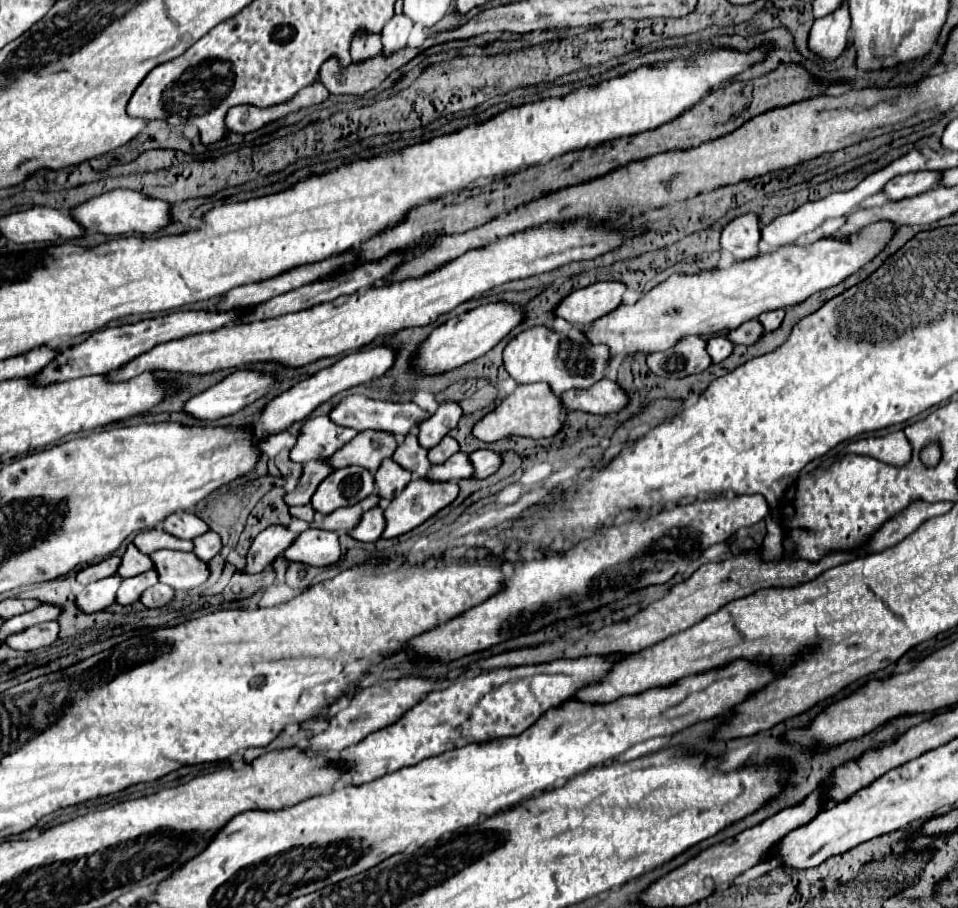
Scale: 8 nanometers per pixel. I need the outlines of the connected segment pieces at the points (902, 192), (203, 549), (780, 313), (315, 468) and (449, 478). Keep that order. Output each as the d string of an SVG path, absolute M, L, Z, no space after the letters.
M917 172L917 174L909 174L909 176L897 176L893 180L889 180L889 184L885 184L883 194L889 200L903 200L903 198L913 198L917 194L927 192L929 188L933 188L939 182L941 174L939 172Z
M213 530L197 536L197 538L193 540L193 544L195 544L195 550L193 550L195 556L197 556L199 560L203 560L203 562L209 562L215 554L221 552L221 538L219 538L219 534L213 532Z
M777 310L777 312L765 312L765 314L761 314L761 316L757 316L757 320L763 324L763 328L765 328L767 332L771 332L771 330L775 330L777 326L781 326L783 316L785 316L785 310Z
M321 460L305 464L297 488L293 492L285 494L285 498L283 498L285 504L287 506L305 506L305 504L309 504L317 486L325 480L325 476L329 476L329 472L331 472L331 468Z
M457 452L447 462L431 466L427 480L431 480L431 482L453 482L455 480L457 482L461 478L469 478L471 474L473 474L473 468L469 464L467 454Z

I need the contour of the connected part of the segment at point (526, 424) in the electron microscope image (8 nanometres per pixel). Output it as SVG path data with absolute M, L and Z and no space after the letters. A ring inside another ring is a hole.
M519 384L509 396L501 400L501 404L485 414L473 428L473 436L483 442L497 442L509 436L527 436L527 438L539 438L539 436L553 436L557 428L561 428L561 414L565 408L557 404L559 396L553 396L549 392L547 384Z

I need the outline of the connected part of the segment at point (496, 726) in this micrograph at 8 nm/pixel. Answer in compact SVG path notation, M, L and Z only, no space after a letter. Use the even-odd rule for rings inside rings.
M583 656L581 660L553 660L529 668L499 668L497 672L461 676L443 690L425 694L395 724L369 734L353 748L341 750L337 766L349 774L349 784L361 786L399 768L413 766L429 756L463 748L465 744L519 736L549 708L569 700L577 684L589 684L589 680L605 676L605 672L621 658L623 656Z

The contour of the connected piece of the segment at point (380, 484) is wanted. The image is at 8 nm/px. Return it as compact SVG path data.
M391 458L383 460L379 470L375 472L377 492L383 496L385 502L389 502L393 496L397 496L409 482L411 482L411 472L405 472L405 468L395 464L395 460L391 460Z

